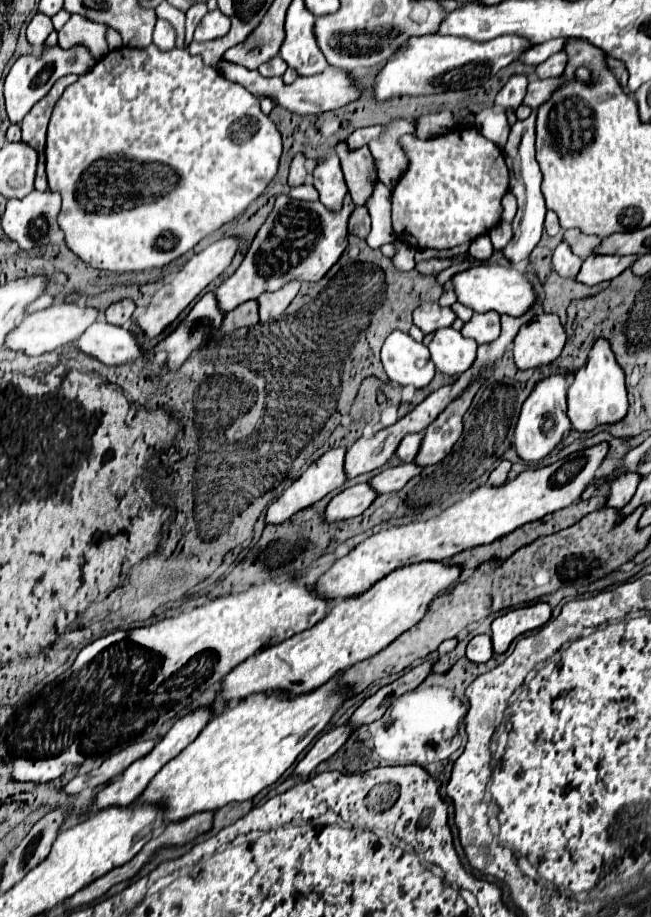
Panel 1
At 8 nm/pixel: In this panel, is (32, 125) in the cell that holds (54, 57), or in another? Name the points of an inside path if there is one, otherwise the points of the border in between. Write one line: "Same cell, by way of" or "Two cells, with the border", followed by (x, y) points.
Two cells, with the border (21, 124), (24, 117), (32, 110), (32, 107), (50, 92), (50, 89), (52, 89), (58, 79), (69, 74), (76, 74), (78, 76)

